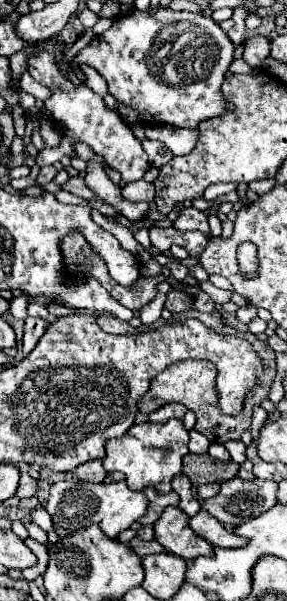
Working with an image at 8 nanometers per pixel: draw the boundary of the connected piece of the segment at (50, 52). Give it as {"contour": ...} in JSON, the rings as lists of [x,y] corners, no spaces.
{"contour":[[[52,39],[44,51],[40,51],[38,55],[28,59],[28,73],[34,77],[34,81],[52,89],[52,97],[44,103],[46,113],[50,113],[50,117],[56,119],[64,131],[62,145],[56,149],[44,147],[36,157],[36,165],[38,167],[56,165],[58,161],[62,161],[66,157],[74,157],[76,153],[72,149],[72,143],[84,141],[92,147],[94,153],[100,153],[108,165],[112,165],[116,171],[120,171],[120,175],[126,183],[142,179],[142,175],[146,173],[150,163],[148,163],[148,157],[146,157],[140,141],[134,137],[130,127],[124,123],[124,119],[116,111],[106,109],[100,95],[94,93],[92,89],[88,89],[86,85],[76,85],[76,83],[68,81],[66,77],[62,77],[62,73],[58,69],[58,61],[56,61],[58,47],[60,47],[60,43]]]}

